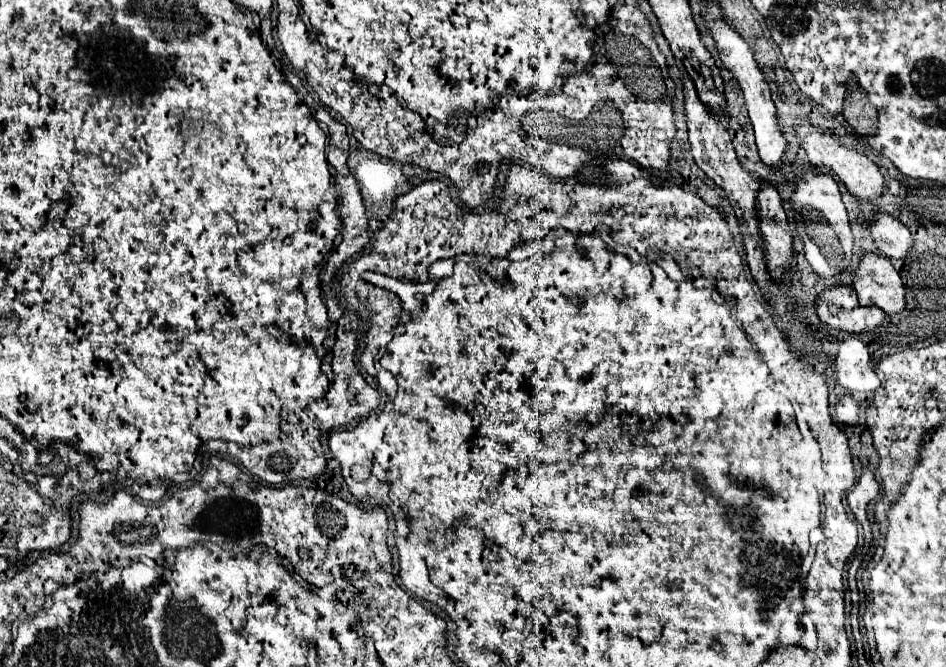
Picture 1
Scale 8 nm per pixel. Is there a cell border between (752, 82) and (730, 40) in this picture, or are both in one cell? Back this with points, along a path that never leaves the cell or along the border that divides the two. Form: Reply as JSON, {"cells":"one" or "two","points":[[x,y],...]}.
{"cells":"one","points":[[743,61]]}

